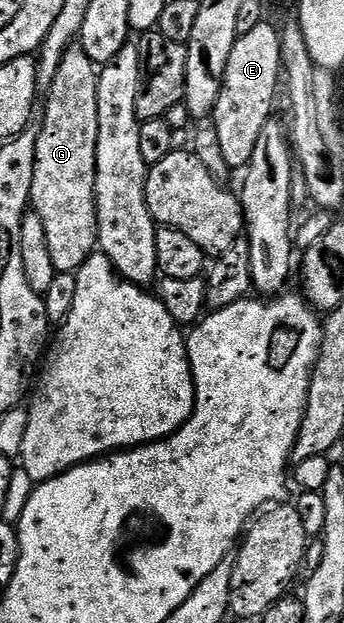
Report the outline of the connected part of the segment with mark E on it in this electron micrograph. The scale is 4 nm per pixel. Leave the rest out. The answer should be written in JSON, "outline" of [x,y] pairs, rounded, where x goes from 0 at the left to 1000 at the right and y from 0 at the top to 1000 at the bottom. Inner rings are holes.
{"outline":[[[765,37],[695,58],[674,88],[663,88],[640,159],[616,183],[628,213],[640,217],[640,242],[651,242],[651,262],[663,262],[672,274],[703,274],[724,265],[744,223],[756,223],[756,210],[788,193],[808,124],[814,130],[823,117],[817,51],[805,45]]]}

